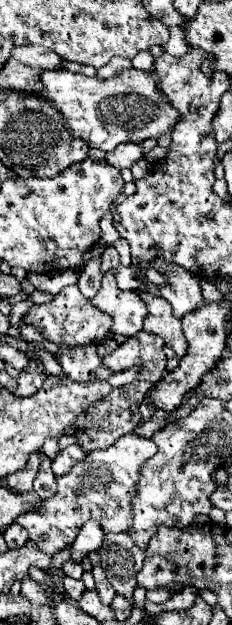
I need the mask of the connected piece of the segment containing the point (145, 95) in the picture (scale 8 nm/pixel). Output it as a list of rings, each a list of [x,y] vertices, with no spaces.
[[[128,68],[116,76],[102,80],[98,76],[88,78],[68,70],[44,72],[44,90],[40,96],[52,100],[62,112],[64,122],[72,136],[86,140],[92,148],[112,150],[124,142],[144,142],[146,138],[160,138],[170,132],[180,120],[180,112],[168,104],[168,98],[156,88],[156,72],[144,72]]]

